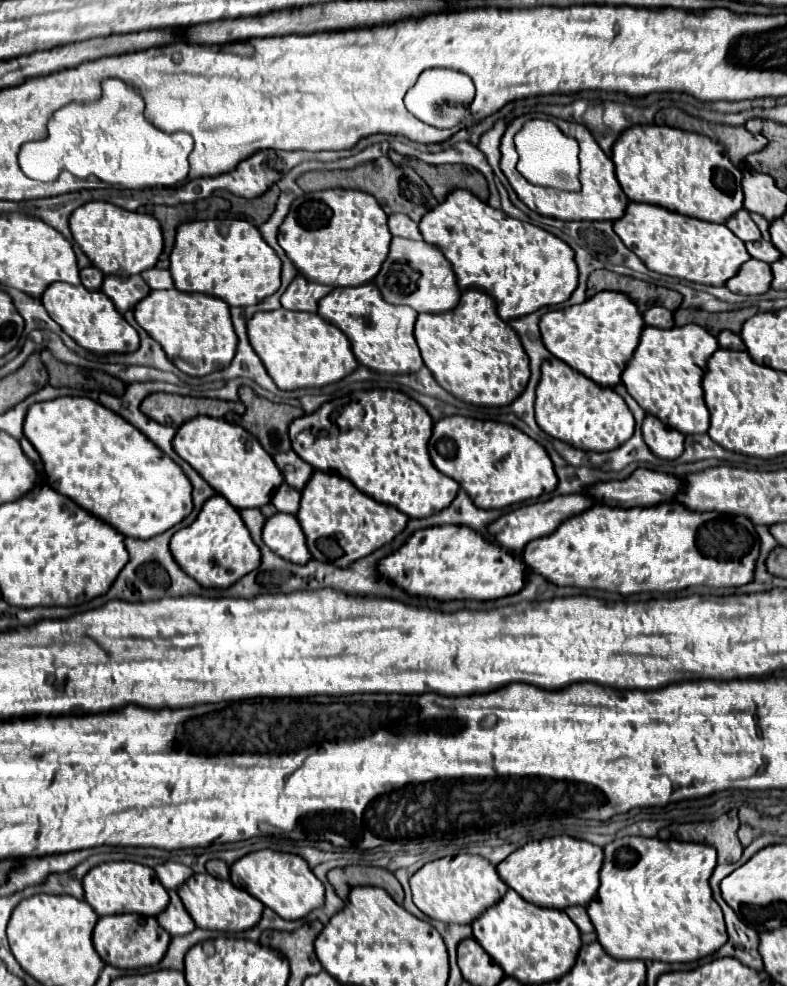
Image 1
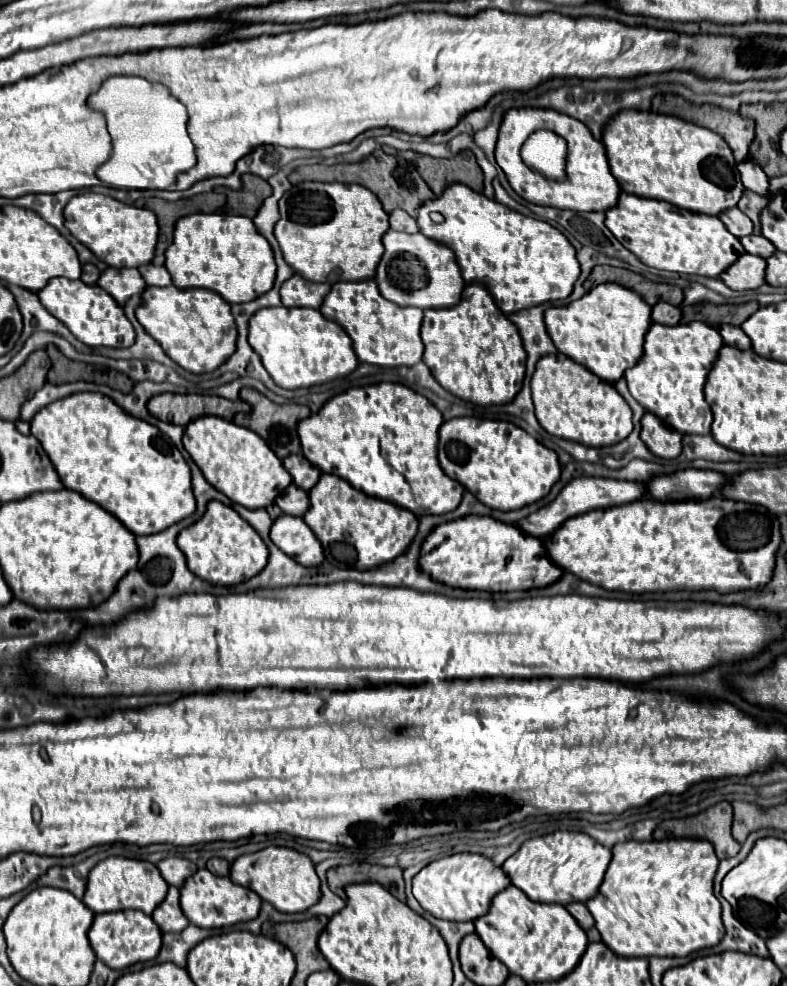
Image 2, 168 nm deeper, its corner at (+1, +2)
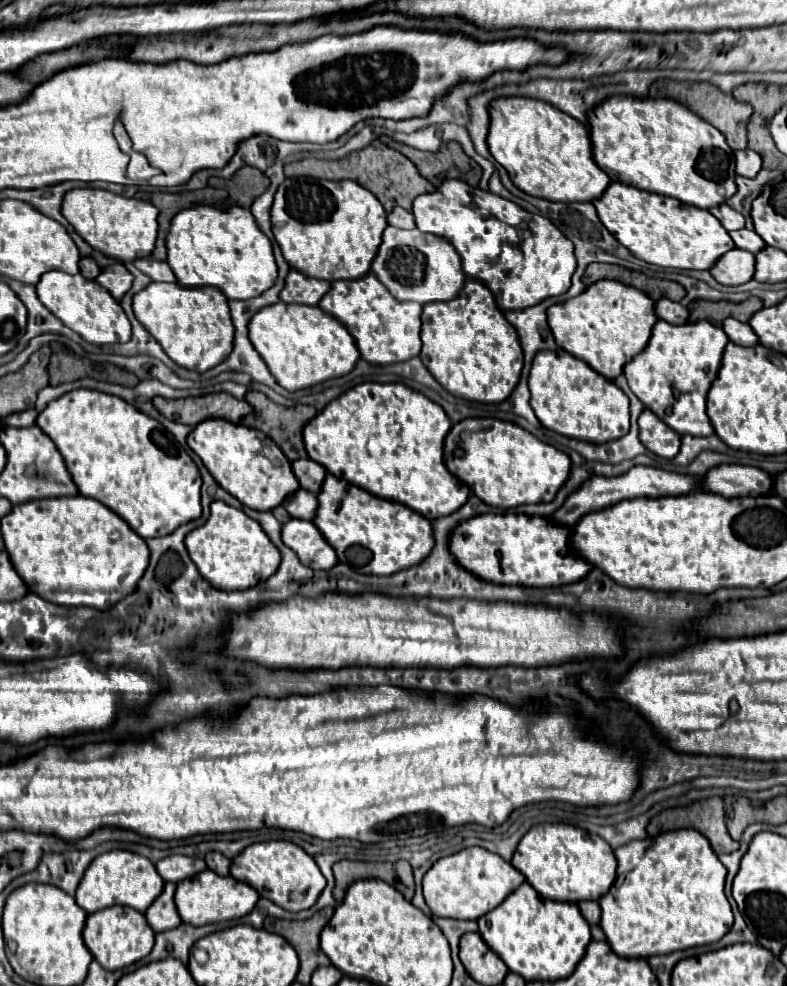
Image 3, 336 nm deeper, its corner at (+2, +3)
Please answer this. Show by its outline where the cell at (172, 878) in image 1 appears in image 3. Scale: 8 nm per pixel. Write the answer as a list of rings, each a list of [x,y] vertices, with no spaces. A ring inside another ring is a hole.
[[[182,854],[166,856],[156,862],[156,870],[164,878],[164,882],[180,882],[184,878],[192,878],[194,874],[202,872],[204,868],[206,868],[204,860],[182,856]]]

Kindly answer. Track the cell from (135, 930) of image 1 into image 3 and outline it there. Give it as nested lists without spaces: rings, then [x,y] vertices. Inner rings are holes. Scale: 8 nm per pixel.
[[[110,906],[106,910],[90,914],[82,936],[84,936],[84,944],[92,952],[94,960],[98,960],[98,964],[102,964],[102,968],[106,968],[106,970],[124,968],[128,964],[148,956],[154,946],[154,932],[148,926],[144,914],[134,908],[128,908],[128,906]]]

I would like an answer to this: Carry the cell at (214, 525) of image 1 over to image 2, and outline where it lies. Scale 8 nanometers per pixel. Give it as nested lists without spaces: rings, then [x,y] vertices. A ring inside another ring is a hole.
[[[209,501],[205,515],[177,535],[177,545],[187,557],[191,573],[213,585],[235,585],[251,579],[267,565],[269,555],[257,531],[221,501]]]

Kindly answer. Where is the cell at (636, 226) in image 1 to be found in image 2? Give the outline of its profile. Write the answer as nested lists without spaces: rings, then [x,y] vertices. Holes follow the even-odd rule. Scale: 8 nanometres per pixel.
[[[621,193],[617,205],[605,213],[605,225],[623,247],[653,269],[719,277],[741,255],[745,255],[741,241],[731,235],[717,217],[685,211],[665,201],[643,199],[629,193]]]

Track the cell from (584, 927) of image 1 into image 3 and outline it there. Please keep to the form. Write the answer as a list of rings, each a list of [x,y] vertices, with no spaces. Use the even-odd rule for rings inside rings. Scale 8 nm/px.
[[[590,900],[590,902],[578,902],[578,908],[582,916],[588,920],[588,924],[600,924],[600,904]]]

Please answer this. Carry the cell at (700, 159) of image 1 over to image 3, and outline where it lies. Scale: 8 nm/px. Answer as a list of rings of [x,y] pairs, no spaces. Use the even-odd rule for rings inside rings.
[[[610,96],[588,112],[592,158],[614,182],[664,194],[696,208],[712,208],[730,198],[736,192],[734,184],[734,152],[726,144],[726,138],[712,124],[706,124],[700,116],[688,110],[684,104],[672,98],[634,98],[634,96]]]

